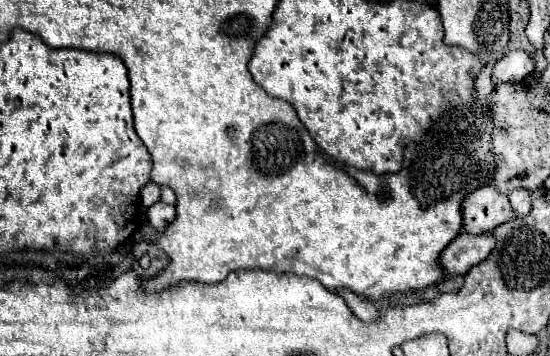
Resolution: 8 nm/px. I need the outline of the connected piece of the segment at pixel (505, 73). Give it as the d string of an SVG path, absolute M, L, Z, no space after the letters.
M512 50L506 52L500 62L494 66L492 76L500 82L520 82L526 74L534 72L534 56L526 50Z

